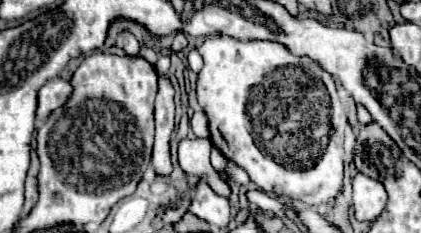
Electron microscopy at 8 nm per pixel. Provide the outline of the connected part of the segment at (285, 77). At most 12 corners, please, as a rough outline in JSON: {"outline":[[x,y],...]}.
{"outline":[[208,37],[210,139],[266,193],[326,205],[348,131],[332,75]]}

